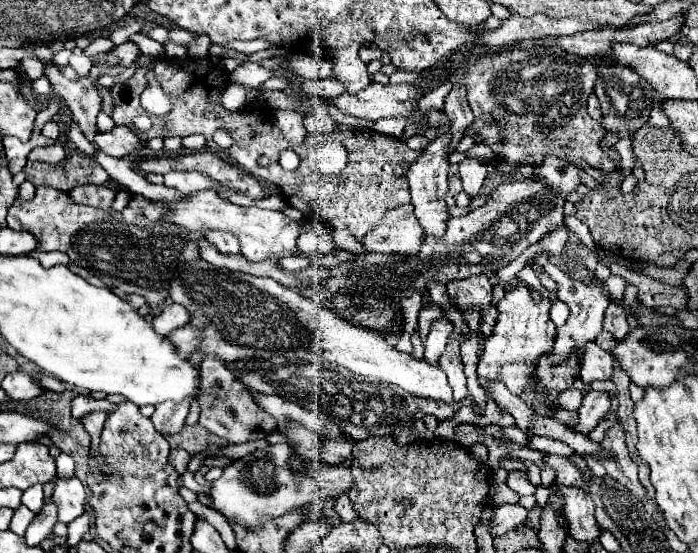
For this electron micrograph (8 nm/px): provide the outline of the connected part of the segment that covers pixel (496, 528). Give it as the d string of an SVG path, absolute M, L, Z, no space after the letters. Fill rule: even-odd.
M503 504L493 510L493 516L489 520L489 532L491 536L501 536L509 532L511 528L517 528L523 520L527 518L527 510L521 508L519 504Z

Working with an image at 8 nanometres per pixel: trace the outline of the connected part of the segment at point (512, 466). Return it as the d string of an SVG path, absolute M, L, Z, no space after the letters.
M503 458L501 460L501 468L505 468L507 472L529 472L527 466L523 464L523 460L515 460L515 458Z

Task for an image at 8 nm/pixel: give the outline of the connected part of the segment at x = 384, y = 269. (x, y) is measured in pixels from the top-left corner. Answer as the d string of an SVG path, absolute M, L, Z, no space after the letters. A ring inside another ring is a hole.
M555 156L545 158L543 166L537 166L535 170L543 176L541 180L509 180L499 184L487 198L485 206L475 208L461 218L449 218L443 236L425 236L417 254L355 254L349 262L325 268L329 278L305 286L303 296L317 304L329 304L331 300L341 298L341 294L351 294L351 300L369 296L399 300L413 292L427 290L429 280L441 280L447 284L473 274L495 274L499 268L521 256L527 246L563 226L565 196L575 192L581 184L581 170Z

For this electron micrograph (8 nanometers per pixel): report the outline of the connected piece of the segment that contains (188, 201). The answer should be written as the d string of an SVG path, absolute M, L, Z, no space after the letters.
M197 190L183 196L183 200L177 200L177 202L165 202L165 200L149 202L143 208L143 214L151 220L163 218L177 226L183 226L191 234L203 234L207 230L231 232L233 236L237 236L241 244L241 254L251 262L261 262L261 260L271 260L271 258L279 260L285 254L295 256L299 252L297 250L297 236L299 236L297 222L293 222L291 218L287 218L283 212L277 212L277 210L263 210L257 206L247 206L247 208L235 206L223 200L215 190Z

